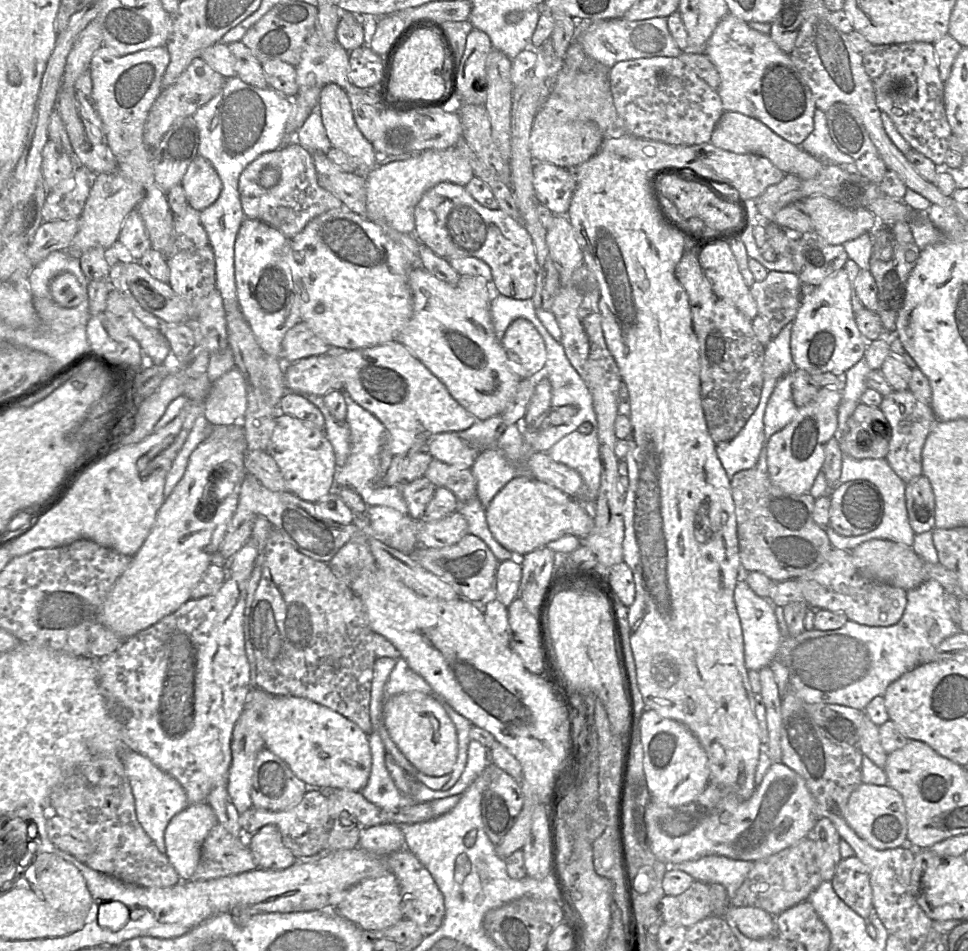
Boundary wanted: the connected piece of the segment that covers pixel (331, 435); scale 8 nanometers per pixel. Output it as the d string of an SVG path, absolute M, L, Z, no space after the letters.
M301 395L314 404L323 414L325 420L323 432L333 447L336 467L344 466L350 454L350 430L346 422L338 421L332 416L321 396Z

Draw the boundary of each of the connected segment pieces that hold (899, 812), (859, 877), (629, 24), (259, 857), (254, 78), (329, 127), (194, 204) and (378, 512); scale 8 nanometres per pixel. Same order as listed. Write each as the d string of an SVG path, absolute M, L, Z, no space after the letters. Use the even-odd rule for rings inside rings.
M861 783L850 795L845 807L845 819L850 828L878 850L909 848L906 811L901 795L892 787Z
M856 856L840 861L831 884L849 908L868 920L874 912L870 875L867 867Z
M666 17L636 21L624 19L577 21L577 41L587 56L608 69L620 61L651 57L679 57L683 52L668 29Z
M266 825L247 836L247 843L258 868L282 870L294 865L298 858L286 847L276 826Z
M239 41L228 45L234 58L235 76L246 84L257 88L267 88L268 84L264 76L261 63Z
M328 83L320 92L318 106L326 135L331 146L346 153L356 164L357 172L366 175L366 172L376 166L376 151L358 129L347 93L337 84Z
M199 155L188 166L181 186L187 204L198 212L212 205L222 190L221 180L214 167Z
M369 506L367 514L373 535L384 545L410 554L417 546L417 521L386 506Z

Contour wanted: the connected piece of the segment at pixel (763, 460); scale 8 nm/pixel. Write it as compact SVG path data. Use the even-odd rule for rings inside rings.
M792 372L778 380L763 416L764 442L756 469L767 472L767 442L776 432L782 430L794 417L797 407L792 398Z

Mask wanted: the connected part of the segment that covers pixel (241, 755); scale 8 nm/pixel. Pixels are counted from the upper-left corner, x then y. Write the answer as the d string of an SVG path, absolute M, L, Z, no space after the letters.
M233 742L232 764L225 787L239 814L252 806L250 794L256 755L245 752L243 742Z

